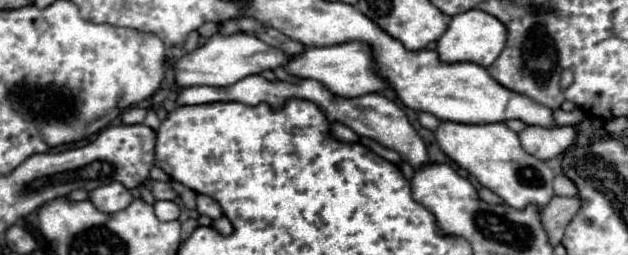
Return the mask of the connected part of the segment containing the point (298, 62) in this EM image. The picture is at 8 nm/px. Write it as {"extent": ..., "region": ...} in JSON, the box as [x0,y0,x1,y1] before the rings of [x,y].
{"extent":[286,43,386,97],"region":[[[342,43],[332,47],[308,47],[300,55],[294,55],[286,65],[286,73],[298,79],[314,79],[322,83],[330,93],[342,97],[358,97],[366,93],[376,93],[386,87],[386,83],[376,75],[372,65],[370,47],[364,43]]]}

